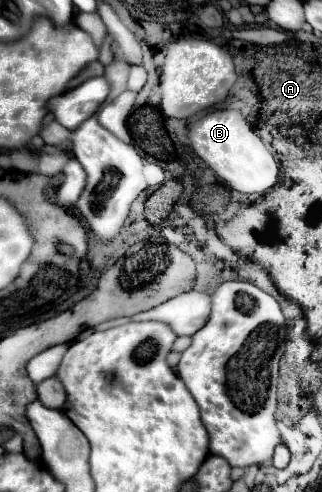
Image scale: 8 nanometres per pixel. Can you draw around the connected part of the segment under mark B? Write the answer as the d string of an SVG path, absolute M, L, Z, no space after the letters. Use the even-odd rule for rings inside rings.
M218 109L190 125L192 151L230 187L240 193L266 193L278 183L280 163L268 145L256 135L246 117L236 109ZM268 171L268 173L266 173ZM268 175L268 181L264 181Z

